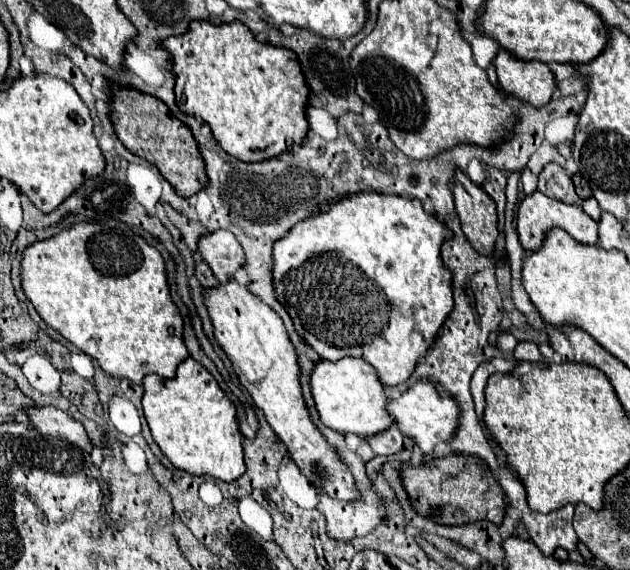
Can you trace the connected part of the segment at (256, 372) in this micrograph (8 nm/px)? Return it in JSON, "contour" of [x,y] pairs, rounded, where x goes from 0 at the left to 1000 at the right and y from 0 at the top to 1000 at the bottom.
{"contour":[[[375,493],[349,496],[346,507],[327,507],[324,521],[340,570],[340,588],[365,626],[381,672],[397,686],[403,707],[419,721],[425,746],[451,777],[479,833],[521,872],[540,879],[568,879],[571,865],[556,823],[546,816],[533,784],[517,774],[517,767],[492,735],[476,679],[473,619],[454,588],[448,560]]]}

